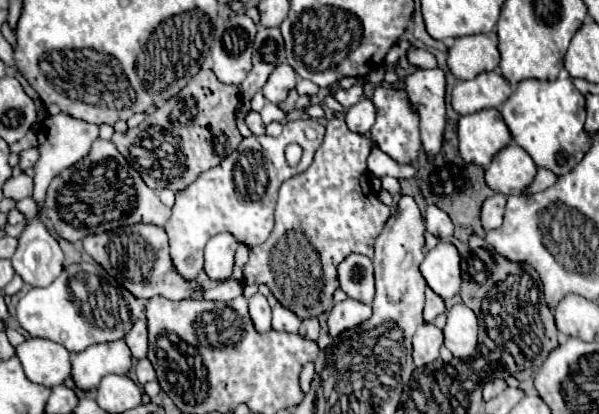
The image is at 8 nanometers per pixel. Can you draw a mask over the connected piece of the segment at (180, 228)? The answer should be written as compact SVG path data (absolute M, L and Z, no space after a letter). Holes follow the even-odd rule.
M288 121L280 137L252 135L246 139L246 165L240 153L234 151L220 165L204 171L194 183L178 191L172 217L164 227L170 237L170 257L176 273L188 281L196 279L204 267L204 247L208 239L218 233L232 233L238 243L244 243L250 249L264 243L274 229L274 209L282 181L288 181L308 169L322 139L324 127L318 121ZM290 143L298 143L304 149L298 167L288 167L284 161L284 147Z

